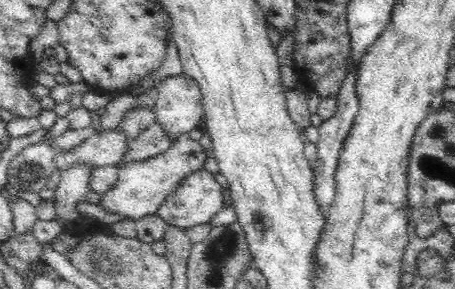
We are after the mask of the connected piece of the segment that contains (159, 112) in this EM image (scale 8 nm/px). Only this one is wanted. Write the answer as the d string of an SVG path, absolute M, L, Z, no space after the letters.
M184 73L162 80L157 89L158 97L153 109L156 122L175 143L177 139L185 138L202 120L201 90Z

